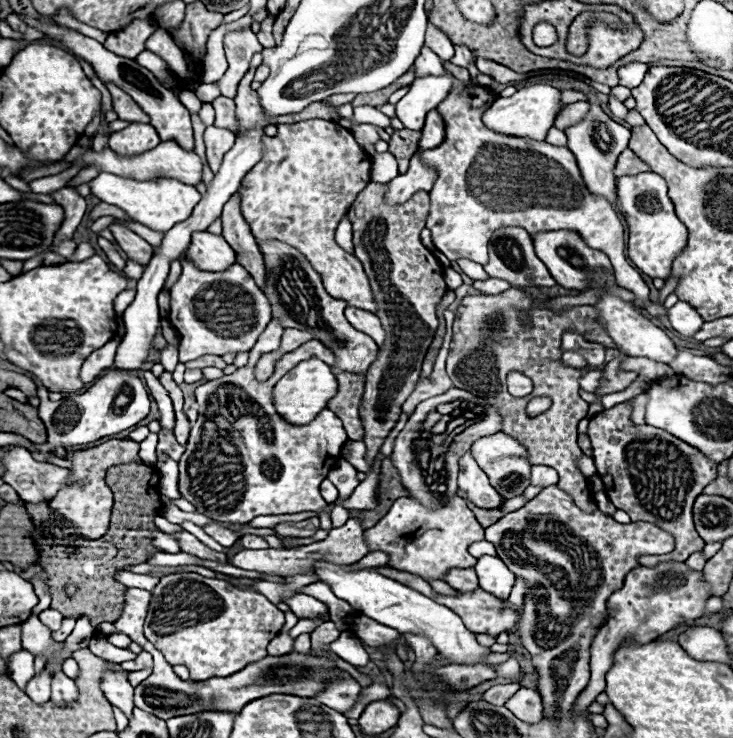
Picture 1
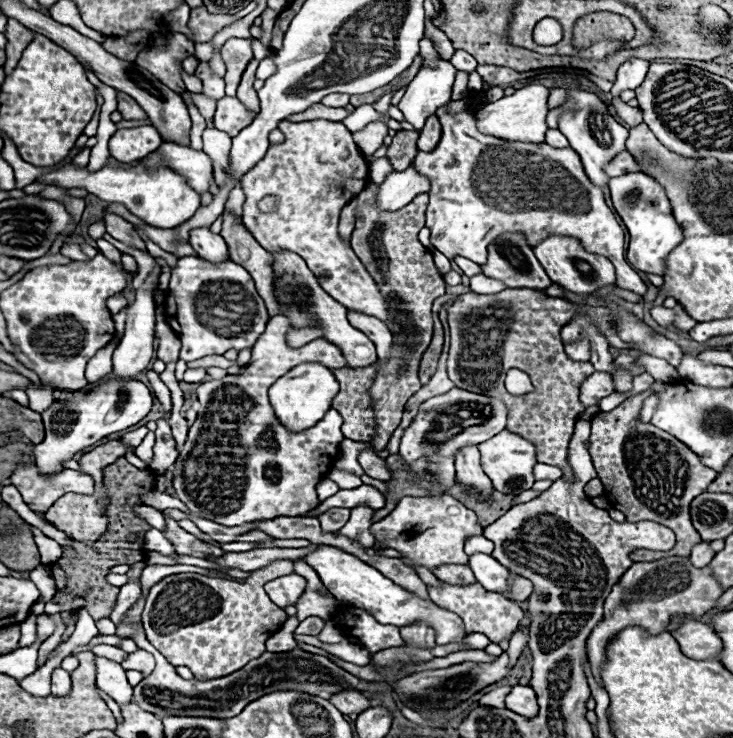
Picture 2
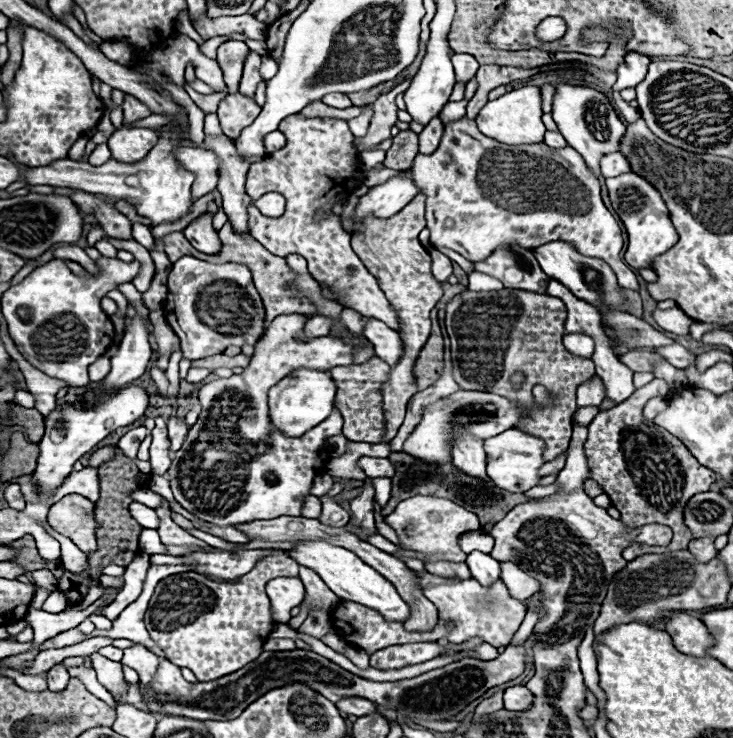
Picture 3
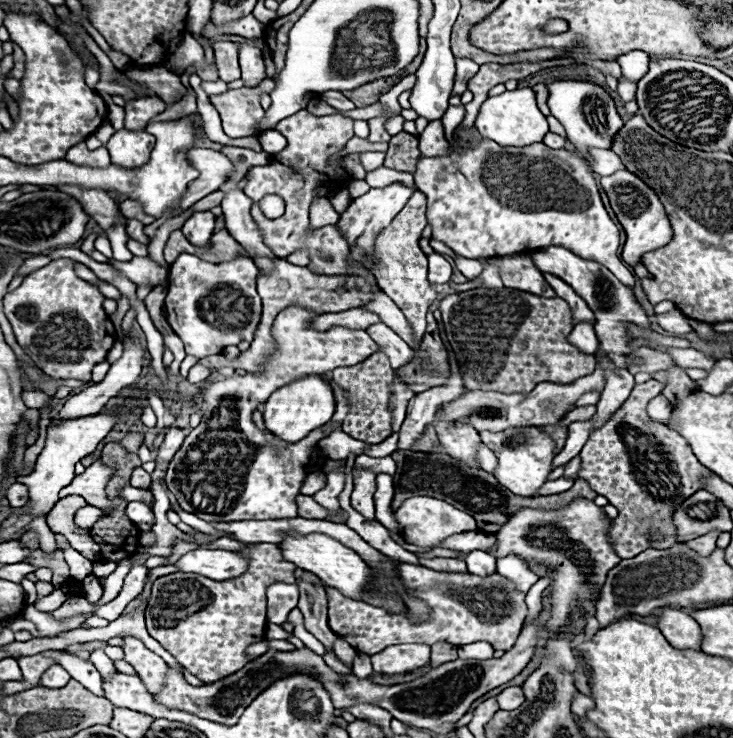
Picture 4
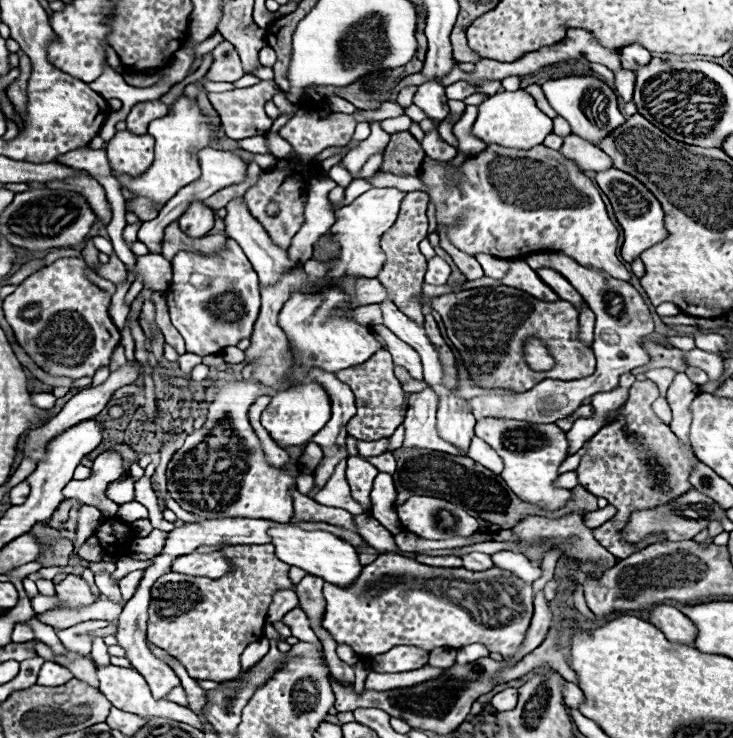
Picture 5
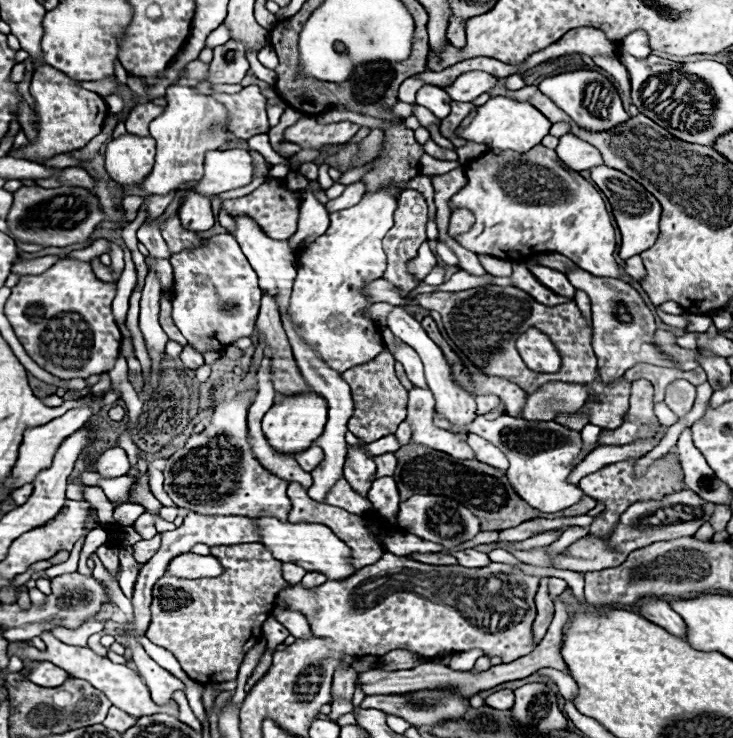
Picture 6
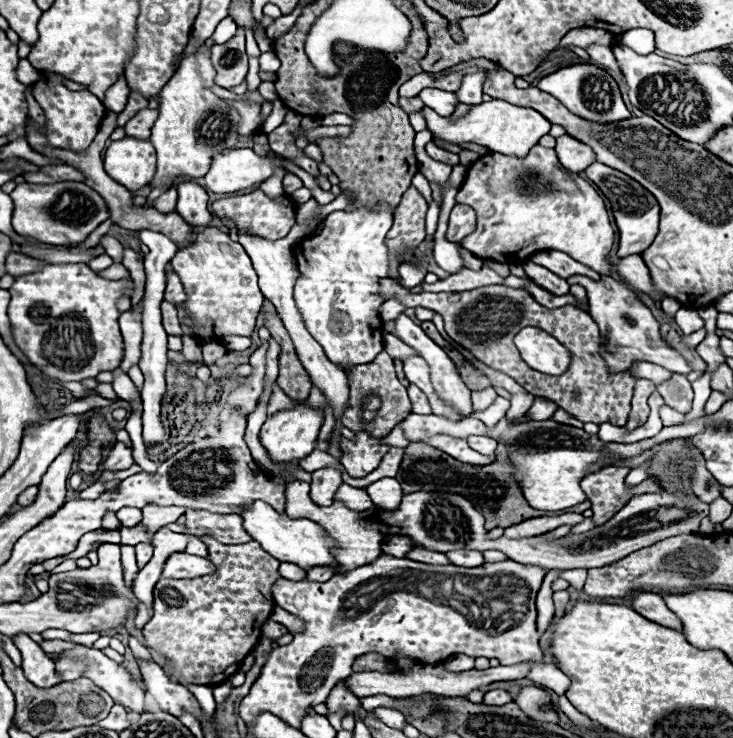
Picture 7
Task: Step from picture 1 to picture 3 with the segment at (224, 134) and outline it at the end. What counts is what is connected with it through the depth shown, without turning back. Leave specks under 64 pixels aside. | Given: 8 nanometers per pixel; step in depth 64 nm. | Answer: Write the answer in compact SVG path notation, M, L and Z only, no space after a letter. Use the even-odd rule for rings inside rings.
M206 138L204 140L208 150L216 152L218 158L222 160L220 168L220 182L218 182L218 192L222 194L222 210L228 216L228 222L232 224L234 232L240 232L242 236L250 236L248 228L248 206L252 204L250 196L244 192L244 182L246 182L246 172L248 166L254 160L244 160L238 152L236 146L226 138Z

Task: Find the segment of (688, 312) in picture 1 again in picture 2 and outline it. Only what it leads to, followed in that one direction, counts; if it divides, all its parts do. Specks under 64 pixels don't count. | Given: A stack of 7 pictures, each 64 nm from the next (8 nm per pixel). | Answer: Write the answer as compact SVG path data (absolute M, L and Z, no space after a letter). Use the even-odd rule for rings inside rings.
M676 304L676 308L674 308L676 312L678 312L678 318L676 318L676 326L682 330L682 332L690 332L698 322L694 320L694 318L690 318L688 314L686 314L686 310L680 306L680 304Z

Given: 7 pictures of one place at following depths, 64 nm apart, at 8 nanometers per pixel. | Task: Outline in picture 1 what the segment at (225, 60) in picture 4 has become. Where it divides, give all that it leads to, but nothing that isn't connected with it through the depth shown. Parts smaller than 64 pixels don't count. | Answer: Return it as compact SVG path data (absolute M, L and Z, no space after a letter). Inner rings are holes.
M248 28L244 32L226 34L224 50L226 50L226 60L228 60L228 70L226 70L226 74L222 76L222 80L218 84L220 84L222 96L234 98L242 76L248 72L252 54L262 50L262 46L256 40L256 34L252 34L252 30Z

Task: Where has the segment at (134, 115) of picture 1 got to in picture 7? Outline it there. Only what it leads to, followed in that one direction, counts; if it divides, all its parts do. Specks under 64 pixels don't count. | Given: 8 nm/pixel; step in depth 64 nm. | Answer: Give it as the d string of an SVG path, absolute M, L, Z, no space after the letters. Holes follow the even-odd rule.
M144 108L144 110L140 110L126 126L124 126L124 130L126 130L126 136L128 138L136 138L136 140L148 140L150 138L150 128L152 128L152 124L156 122L156 116L158 116L158 112L156 110L150 110L150 108Z

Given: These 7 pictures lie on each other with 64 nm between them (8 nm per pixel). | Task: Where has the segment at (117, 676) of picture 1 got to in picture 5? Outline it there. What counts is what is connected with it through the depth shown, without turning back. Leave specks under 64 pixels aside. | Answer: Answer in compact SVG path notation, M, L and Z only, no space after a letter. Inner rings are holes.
M94 638L92 640L92 658L96 660L96 664L100 664L100 666L106 666L106 664L110 664L110 654L108 654L108 646L104 644L104 640L102 638Z

